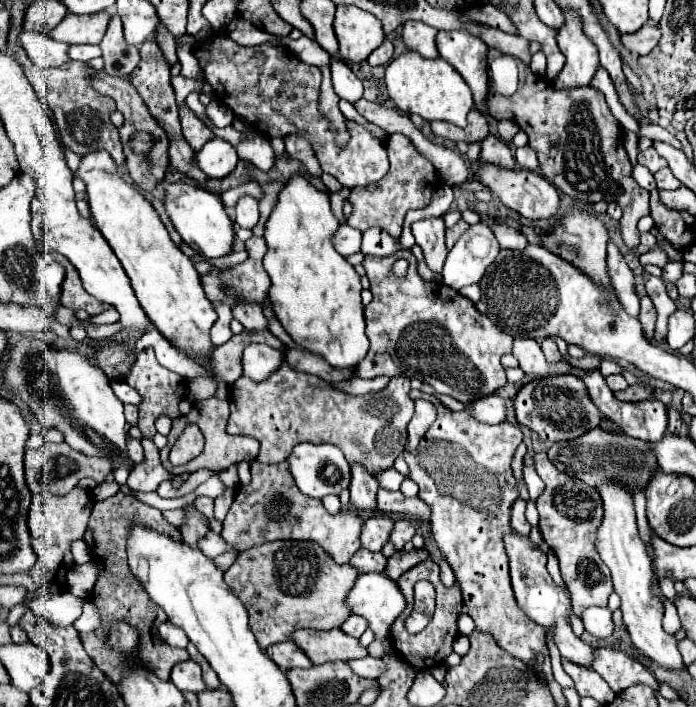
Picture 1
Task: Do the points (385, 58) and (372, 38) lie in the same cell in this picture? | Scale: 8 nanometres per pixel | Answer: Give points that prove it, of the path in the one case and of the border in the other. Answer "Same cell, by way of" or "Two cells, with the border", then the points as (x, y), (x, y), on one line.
Two cells, with the border (367, 61), (367, 58), (371, 55), (371, 52), (379, 48), (379, 46), (381, 46), (381, 44), (383, 44), (383, 42), (387, 39)

